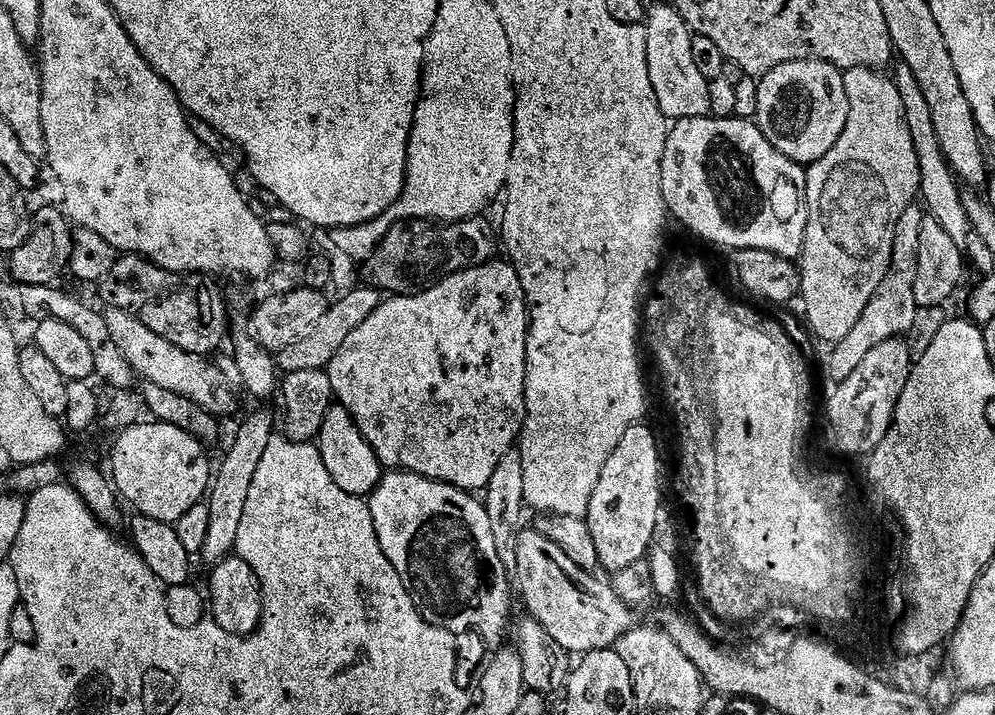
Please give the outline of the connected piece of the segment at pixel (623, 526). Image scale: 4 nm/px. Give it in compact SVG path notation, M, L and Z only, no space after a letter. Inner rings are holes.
M641 422L626 430L614 454L610 454L590 498L586 517L590 538L594 538L601 569L609 568L612 574L626 570L630 562L645 559L654 544L654 521L662 507L660 448L655 434L646 425Z

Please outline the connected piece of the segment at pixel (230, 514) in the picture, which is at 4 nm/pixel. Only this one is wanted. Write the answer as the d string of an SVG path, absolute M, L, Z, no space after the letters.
M260 410L248 417L239 428L232 448L227 452L220 468L217 467L208 492L208 509L210 510L209 533L200 553L208 566L215 566L235 551L238 529L242 522L243 511L249 498L251 483L255 471L262 462L267 446L274 439L274 416L268 410Z

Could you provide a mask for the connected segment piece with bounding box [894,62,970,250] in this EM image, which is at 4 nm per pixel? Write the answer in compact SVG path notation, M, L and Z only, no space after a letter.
M900 62L895 65L895 68L896 89L898 94L902 94L902 110L906 110L906 126L910 126L910 138L914 138L914 154L918 154L919 199L921 201L924 199L923 207L926 209L927 215L936 220L938 226L942 226L942 230L946 230L946 234L950 234L950 238L963 250L970 235L968 215L964 206L965 195L952 173L952 168L949 167L942 154L942 146L938 146L938 134L934 134L930 105L926 103L926 98L918 86L914 74L910 71L910 66Z

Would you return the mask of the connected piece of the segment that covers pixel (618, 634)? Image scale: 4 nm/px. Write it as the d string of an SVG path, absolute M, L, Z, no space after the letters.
M534 530L521 531L518 538L518 566L514 573L515 583L518 585L518 594L524 598L524 604L528 607L527 615L536 623L541 624L554 638L559 648L569 654L587 654L597 652L603 648L612 648L630 629L637 627L637 613L632 605L622 602L622 598L616 593L615 587L604 580L599 580L599 575L582 570L566 558L566 554L554 542L535 532Z

